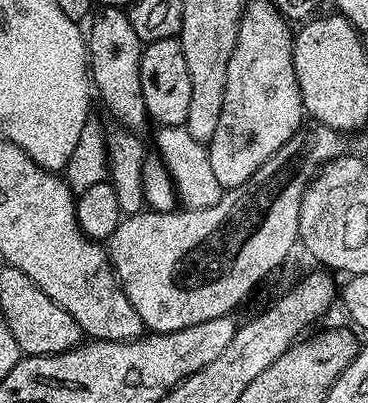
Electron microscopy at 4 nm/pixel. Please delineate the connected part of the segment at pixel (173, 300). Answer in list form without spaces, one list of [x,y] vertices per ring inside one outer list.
[[[328,125],[300,128],[245,183],[226,190],[218,203],[204,209],[184,208],[183,213],[140,211],[124,216],[109,239],[109,256],[129,303],[152,333],[172,333],[209,319],[228,316],[262,277],[267,277],[299,241],[299,212],[303,192],[315,174],[344,152],[338,132]]]

